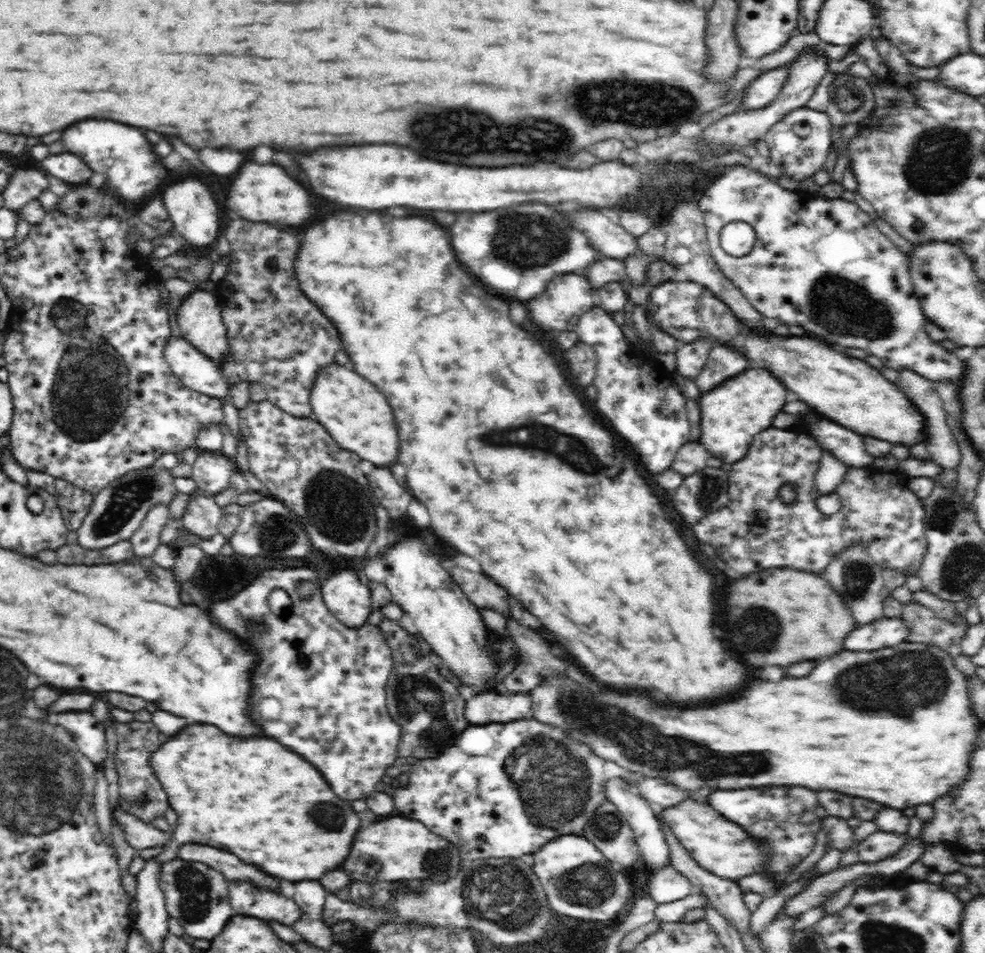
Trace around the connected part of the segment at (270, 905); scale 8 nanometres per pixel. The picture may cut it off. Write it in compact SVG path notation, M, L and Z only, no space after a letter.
M229 884L229 901L235 914L249 915L264 921L274 920L286 926L299 920L301 911L286 896L254 888L250 884Z

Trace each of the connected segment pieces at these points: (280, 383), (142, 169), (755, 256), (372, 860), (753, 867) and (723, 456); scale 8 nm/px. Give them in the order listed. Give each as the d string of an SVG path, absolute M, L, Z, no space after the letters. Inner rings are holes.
M230 220L228 226L226 226L226 232L222 231L226 240L228 240L230 245L230 253L228 257L230 258L230 270L226 277L216 284L214 289L214 295L221 306L222 316L224 316L224 325L227 329L227 340L228 347L226 355L222 358L221 372L228 384L234 385L238 382L260 382L265 386L267 393L267 400L272 402L276 407L281 408L284 412L294 415L298 418L308 418L312 416L312 408L310 408L310 396L314 378L316 374L322 370L322 366L326 364L334 364L334 354L338 350L342 350L342 342L340 342L340 334L338 330L334 327L334 324L329 320L329 318L314 304L312 303L301 290L299 286L299 281L297 280L297 275L295 274L295 260L298 257L298 240L294 234L288 234L288 232L282 232L278 228L272 228L264 222L248 222L248 220Z
M82 120L64 130L62 142L68 152L82 158L93 172L105 174L105 184L134 208L138 206L138 202L145 202L158 194L158 190L162 190L162 182L170 178L168 169L158 160L158 155L152 152L146 136L134 126L112 120Z
M741 160L736 161L736 166L733 165L726 171L726 173L720 175L714 182L708 187L708 190L704 192L704 196L700 198L700 210L703 214L705 225L707 228L707 243L710 249L710 257L715 261L718 269L722 272L722 275L732 281L744 297L748 299L752 306L758 312L761 312L765 318L778 318L778 322L782 324L788 324L788 326L802 326L806 328L808 332L814 332L816 336L822 336L826 342L830 344L838 344L842 348L861 348L866 350L868 354L872 356L878 356L882 358L882 362L888 366L888 368L894 368L894 370L912 370L916 374L927 378L932 381L948 380L952 383L960 385L960 382L964 380L964 362L958 360L952 351L944 349L938 343L934 343L934 340L928 338L928 334L924 332L926 326L927 316L922 312L921 300L918 299L918 295L914 291L914 284L912 283L912 277L910 277L910 260L908 254L902 252L892 241L878 230L875 224L870 222L870 216L862 210L856 208L854 201L848 201L841 198L822 198L812 197L812 200L806 200L806 204L802 204L802 200L794 194L794 191L784 189L774 179L768 179L758 171L753 171L750 166L738 166ZM728 222L747 222L755 230L755 243L751 248L751 251L742 257L730 256L720 244L720 231Z
M400 814L377 818L374 824L358 830L354 850L342 864L352 882L366 882L372 885L390 885L398 880L418 879L420 882L442 883L454 878L464 862L456 845L448 838L434 834L429 827L416 819ZM380 820L380 822L378 822Z
M684 800L684 802L670 806L670 808L661 810L659 813L659 821L669 824L669 829L673 835L690 852L692 858L695 858L695 861L704 867L704 870L715 874L715 876L732 881L738 880L742 876L756 874L756 872L761 872L764 869L764 860L768 854L767 844L765 842L758 844L756 840L752 840L738 826L737 822L730 822L716 812L714 808L710 808L708 804Z
M746 370L726 380L722 386L700 394L698 406L701 412L699 420L699 442L711 456L734 464L747 454L752 436L770 428L774 416L786 404L784 386L766 370Z

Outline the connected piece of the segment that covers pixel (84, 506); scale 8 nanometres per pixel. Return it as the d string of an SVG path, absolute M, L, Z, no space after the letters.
M55 478L54 485L58 491L57 505L68 530L78 530L90 510L93 495L66 482L64 478Z

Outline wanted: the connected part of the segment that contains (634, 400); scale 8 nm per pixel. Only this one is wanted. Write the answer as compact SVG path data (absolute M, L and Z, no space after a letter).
M599 306L578 319L574 333L579 342L590 345L596 353L598 364L593 382L598 394L596 406L610 426L634 448L638 460L650 474L662 474L671 468L677 450L691 440L687 400L680 390L656 377L654 367L646 368L648 358L638 350L630 350L620 324Z

